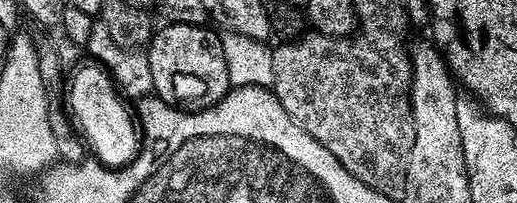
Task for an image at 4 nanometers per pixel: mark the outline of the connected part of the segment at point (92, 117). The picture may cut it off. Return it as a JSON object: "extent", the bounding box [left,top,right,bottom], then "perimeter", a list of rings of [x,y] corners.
{"extent":[66,63,142,168],"perimeter":[[[97,63],[81,64],[71,74],[66,87],[66,109],[74,124],[77,132],[80,132],[89,145],[89,148],[94,151],[93,156],[102,162],[102,164],[110,168],[118,168],[122,165],[129,165],[130,161],[138,154],[142,145],[142,129],[141,122],[138,120],[137,114],[126,105],[128,104],[117,91],[113,82],[113,78],[103,67]]]}

